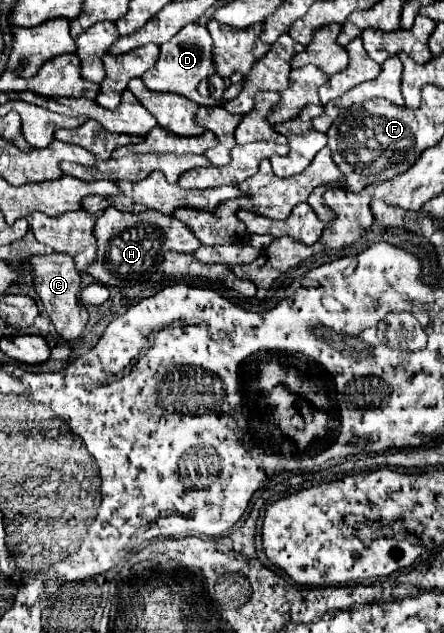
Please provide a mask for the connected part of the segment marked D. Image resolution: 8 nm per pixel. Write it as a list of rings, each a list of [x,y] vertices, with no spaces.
[[[190,23],[186,27],[182,27],[182,31],[178,31],[174,35],[174,39],[166,41],[160,47],[160,59],[158,63],[146,71],[142,75],[142,81],[146,83],[148,89],[152,91],[162,91],[162,93],[178,93],[178,95],[186,95],[186,99],[196,101],[198,105],[206,105],[206,107],[216,107],[216,105],[224,105],[224,99],[214,99],[214,97],[202,97],[198,93],[198,85],[200,81],[208,79],[210,75],[214,75],[214,55],[212,55],[212,37],[208,33],[208,29],[204,25],[198,23]]]

